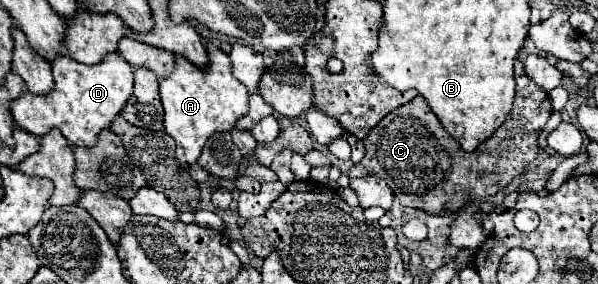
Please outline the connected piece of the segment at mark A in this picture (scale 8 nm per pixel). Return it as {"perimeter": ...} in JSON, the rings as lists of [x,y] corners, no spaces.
{"perimeter":[[[207,45],[207,53],[209,69],[195,69],[193,63],[183,57],[177,57],[175,71],[159,83],[161,103],[165,109],[165,131],[177,143],[175,157],[181,167],[189,167],[199,159],[203,145],[213,133],[233,131],[237,119],[247,115],[249,109],[247,87],[233,77],[229,55],[225,55],[215,45]]]}

